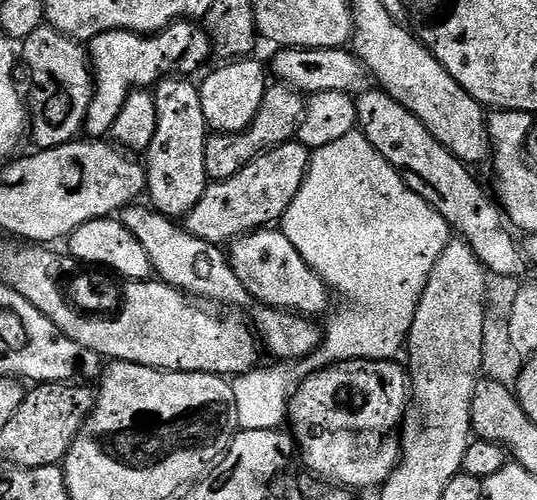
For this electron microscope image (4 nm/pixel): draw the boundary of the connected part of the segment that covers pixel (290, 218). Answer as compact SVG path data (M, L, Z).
M355 130L351 134L343 134L343 138L330 142L327 146L312 149L309 157L309 173L305 176L305 181L299 190L299 194L295 194L291 206L286 210L285 215L281 217L279 228L287 238L291 238L291 246L295 246L295 250L299 250L303 262L307 262L307 266L311 266L311 270L315 270L315 274L330 290L336 295L338 292L346 300L345 312L349 316L343 317L341 324L335 325L330 332L326 331L324 333L321 346L316 348L310 356L304 356L302 360L292 362L273 362L270 368L258 366L250 372L244 372L241 376L232 377L231 383L235 394L235 414L237 415L237 426L240 430L280 429L286 423L289 414L289 400L296 394L297 385L302 384L304 380L313 373L318 372L320 368L326 368L344 360L392 360L400 357L399 354L401 352L402 355L409 339L411 322L415 322L415 310L419 306L419 298L423 298L427 278L431 278L431 270L435 270L435 262L439 262L443 250L449 245L451 239L449 223L426 200L419 198L419 194L415 194L410 181L397 169L393 168L391 162L387 162L387 158L383 158L383 154L379 154L379 150L375 150L375 146L371 146L371 142L367 142L367 138L359 130Z

